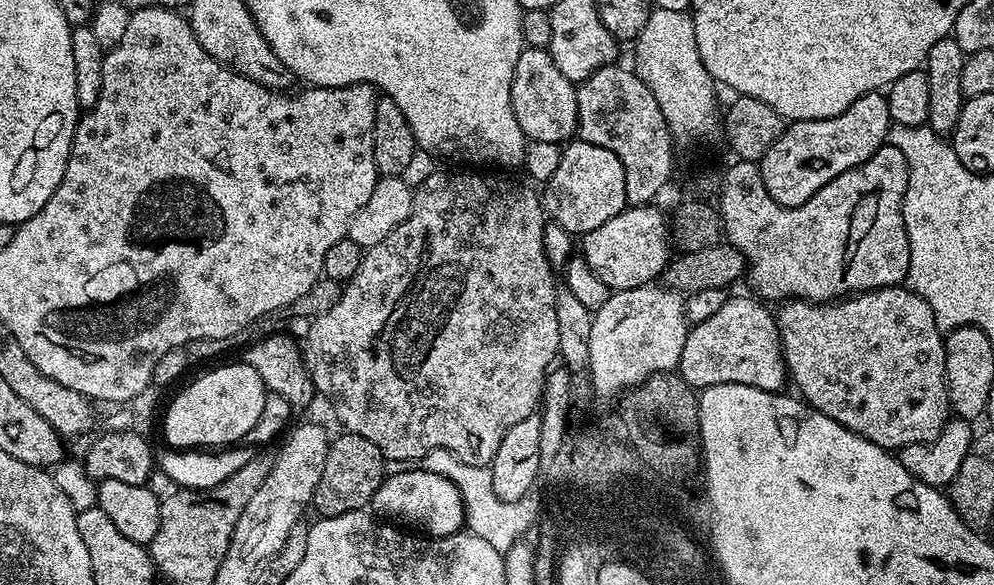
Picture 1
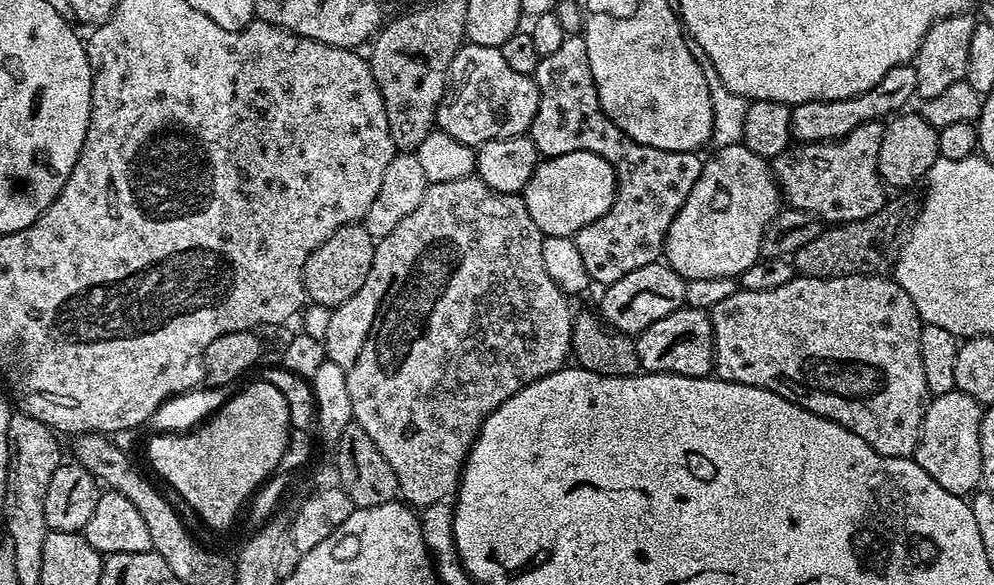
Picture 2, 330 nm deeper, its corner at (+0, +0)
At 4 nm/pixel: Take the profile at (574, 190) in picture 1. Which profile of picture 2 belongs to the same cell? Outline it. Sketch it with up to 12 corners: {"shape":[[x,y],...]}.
{"shape":[[593,152],[541,159],[522,199],[545,236],[575,237],[616,197]]}

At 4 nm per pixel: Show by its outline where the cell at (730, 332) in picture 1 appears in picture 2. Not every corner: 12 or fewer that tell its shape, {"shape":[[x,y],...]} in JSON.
{"shape":[[682,307],[635,337],[641,369],[713,375],[712,317]]}

